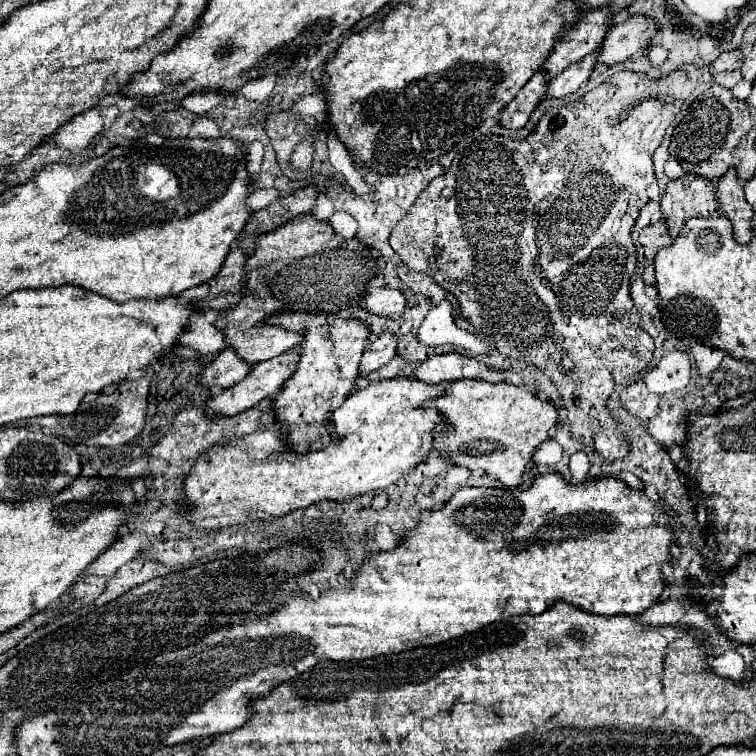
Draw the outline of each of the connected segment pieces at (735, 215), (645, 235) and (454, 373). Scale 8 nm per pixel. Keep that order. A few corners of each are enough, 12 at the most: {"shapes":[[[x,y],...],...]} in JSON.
{"shapes":[[[735,168],[717,182],[719,212],[737,242],[753,238],[753,208]],[[665,222],[647,226],[639,234],[645,250],[643,282],[655,284],[655,254],[673,238]],[[449,352],[425,360],[423,382],[475,378],[497,382],[501,368]]]}

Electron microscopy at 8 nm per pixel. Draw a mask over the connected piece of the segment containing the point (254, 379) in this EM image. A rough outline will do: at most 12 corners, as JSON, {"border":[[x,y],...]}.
{"border":[[289,350],[259,366],[207,402],[207,414],[239,414],[295,374],[299,352]]}

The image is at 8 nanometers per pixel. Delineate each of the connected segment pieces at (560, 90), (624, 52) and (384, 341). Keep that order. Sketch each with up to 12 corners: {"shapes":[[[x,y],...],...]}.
{"shapes":[[[591,52],[549,82],[547,96],[561,98],[579,90],[595,66]],[[629,18],[607,32],[597,62],[643,54],[657,32],[651,18]],[[395,334],[371,340],[361,360],[361,376],[379,370],[395,354]]]}

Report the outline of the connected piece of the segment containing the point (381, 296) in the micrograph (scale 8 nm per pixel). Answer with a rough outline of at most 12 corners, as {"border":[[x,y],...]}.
{"border":[[397,288],[367,294],[367,312],[395,318],[407,306]]}

